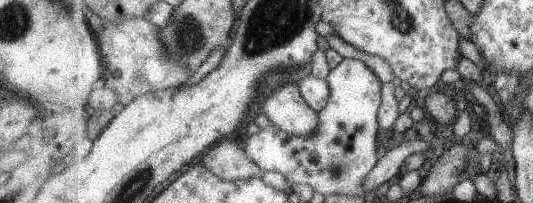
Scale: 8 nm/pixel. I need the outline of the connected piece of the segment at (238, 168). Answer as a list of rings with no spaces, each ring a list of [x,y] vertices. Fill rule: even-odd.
[[[222,140],[206,152],[202,162],[226,181],[248,180],[266,172],[238,142]]]

